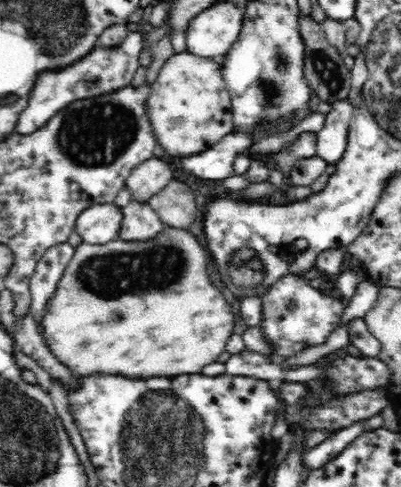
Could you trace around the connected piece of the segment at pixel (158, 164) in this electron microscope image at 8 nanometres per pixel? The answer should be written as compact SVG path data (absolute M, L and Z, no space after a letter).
M154 156L130 171L125 186L131 192L132 199L147 202L172 180L168 164Z

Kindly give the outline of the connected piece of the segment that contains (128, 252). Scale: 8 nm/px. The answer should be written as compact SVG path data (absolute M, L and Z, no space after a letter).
M164 225L164 230L156 234L150 240L122 240L120 238L106 244L82 243L75 248L74 256L58 281L55 295L47 302L47 308L40 318L43 324L43 338L47 347L54 352L54 356L60 363L68 366L72 372L84 376L84 374L124 374L124 376L180 376L180 374L198 374L204 366L217 362L216 358L226 350L226 342L232 336L236 314L232 313L233 307L224 298L224 294L214 286L210 274L208 274L208 252L204 246L186 229L178 229Z

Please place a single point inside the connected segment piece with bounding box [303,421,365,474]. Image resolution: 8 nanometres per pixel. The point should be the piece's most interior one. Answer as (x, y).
(317, 456)

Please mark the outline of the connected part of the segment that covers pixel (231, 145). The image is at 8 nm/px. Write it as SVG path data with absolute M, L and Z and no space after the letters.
M232 132L204 152L182 158L184 170L206 180L222 180L232 175L232 165L238 154L246 154L254 144L253 135L246 132Z

